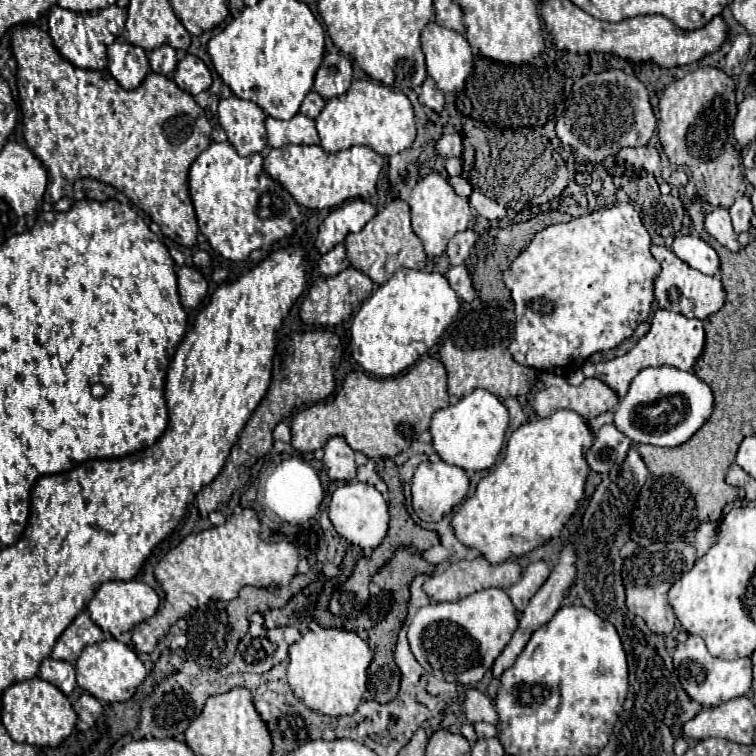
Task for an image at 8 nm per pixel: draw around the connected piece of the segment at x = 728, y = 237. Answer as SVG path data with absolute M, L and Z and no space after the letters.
M723 207L713 209L711 213L707 213L705 217L705 229L709 235L713 235L723 247L731 249L731 251L739 251L739 241L737 241L737 233L733 231L731 225L731 217L729 211Z

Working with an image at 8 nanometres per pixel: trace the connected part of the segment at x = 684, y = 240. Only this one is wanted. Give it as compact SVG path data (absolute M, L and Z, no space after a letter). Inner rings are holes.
M691 235L677 237L673 241L673 251L689 267L693 267L705 275L717 275L719 273L719 255L701 237L691 237Z

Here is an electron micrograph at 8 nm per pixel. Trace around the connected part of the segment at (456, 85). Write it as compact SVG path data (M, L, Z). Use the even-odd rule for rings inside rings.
M429 23L421 35L427 73L441 91L461 89L473 71L473 53L467 39L447 27Z

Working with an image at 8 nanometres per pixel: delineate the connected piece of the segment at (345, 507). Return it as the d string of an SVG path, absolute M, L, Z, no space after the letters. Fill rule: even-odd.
M351 481L335 489L329 505L329 519L341 537L345 537L353 545L359 545L365 553L371 553L385 539L389 529L387 501L373 485L359 481Z

